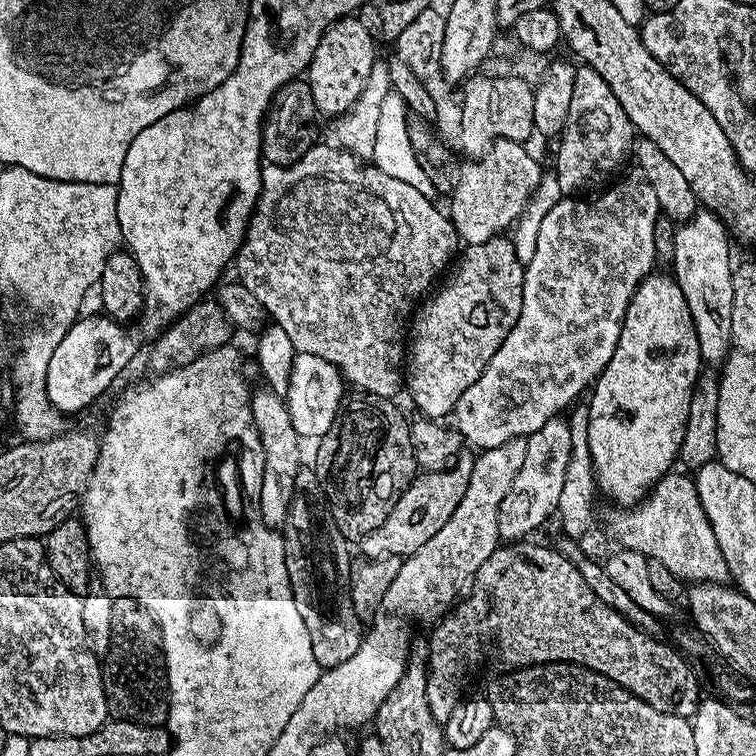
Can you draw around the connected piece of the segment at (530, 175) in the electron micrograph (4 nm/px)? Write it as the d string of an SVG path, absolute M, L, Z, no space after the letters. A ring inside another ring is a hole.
M500 140L487 156L473 159L459 169L456 187L450 193L450 219L465 245L481 244L507 233L520 219L542 177L539 162L524 148L519 140Z

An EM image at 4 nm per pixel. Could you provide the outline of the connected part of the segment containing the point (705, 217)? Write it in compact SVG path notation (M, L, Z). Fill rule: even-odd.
M707 210L697 211L691 220L683 221L677 227L674 238L674 279L690 306L694 330L698 334L700 358L708 366L723 365L732 349L734 263L732 252L728 249L728 240L730 232L723 219Z

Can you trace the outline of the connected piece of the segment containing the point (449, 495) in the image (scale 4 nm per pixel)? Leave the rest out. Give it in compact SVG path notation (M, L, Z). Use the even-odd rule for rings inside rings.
M461 454L456 464L445 472L420 472L412 485L398 498L394 510L362 541L363 555L370 560L380 560L383 556L412 556L418 546L426 546L446 522L450 522L450 514L458 510L458 502L462 502L462 494L466 494L466 486L470 486L473 457Z

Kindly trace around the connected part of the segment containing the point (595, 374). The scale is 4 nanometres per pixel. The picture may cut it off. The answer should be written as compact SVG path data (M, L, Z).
M643 174L635 175L636 176L628 176L625 180L617 179L607 191L600 194L605 194L605 196L597 195L595 198L592 198L597 198L597 200L588 198L560 199L557 205L546 214L546 218L543 218L541 229L538 232L538 242L535 247L534 258L524 266L522 310L518 314L518 322L514 322L510 334L506 334L506 342L502 342L502 346L498 346L498 350L494 354L494 358L490 358L486 370L482 370L482 374L476 379L474 386L470 386L470 390L466 390L466 392L462 394L461 398L458 399L456 408L453 409L450 415L451 423L458 429L460 435L464 437L469 445L480 444L479 446L483 446L484 448L493 448L494 446L502 446L502 442L510 442L511 440L532 436L534 430L546 426L548 420L559 417L561 413L563 413L560 411L562 411L564 407L567 409L569 406L575 405L577 401L581 399L579 396L582 395L584 391L585 395L585 393L595 385L597 378L606 370L606 366L618 346L618 338L620 337L620 331L624 325L624 315L632 304L636 287L650 275L656 264L654 222L662 215L660 203L648 179L645 178Z

